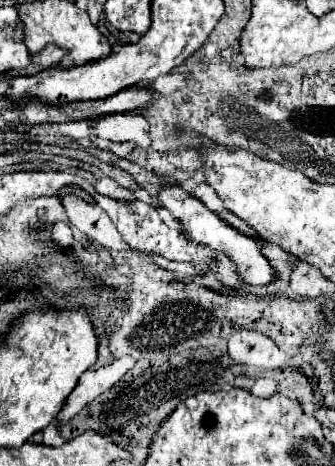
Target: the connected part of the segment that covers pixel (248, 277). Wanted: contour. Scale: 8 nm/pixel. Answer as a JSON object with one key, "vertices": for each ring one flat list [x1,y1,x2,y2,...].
{"vertices":[[165,184,159,188,159,204,161,208,167,208,179,222,181,222,181,232,187,240,197,242,201,246,211,248,213,252,221,252,225,254,237,268,237,276,251,286,269,286,271,282,275,282,277,270,271,266,271,262,265,258,263,250,261,250,261,242,253,236,247,236,239,230,235,230,219,212,213,212,211,208,207,208,199,198,187,194,181,186,177,184]]}

